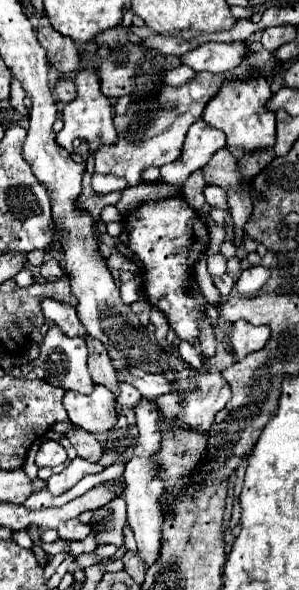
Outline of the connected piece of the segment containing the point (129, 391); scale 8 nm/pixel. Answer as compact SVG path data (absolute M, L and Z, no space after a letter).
M120 383L120 395L116 399L118 403L118 409L122 407L136 407L136 403L140 401L140 393L132 387L132 385L126 385L126 383Z

